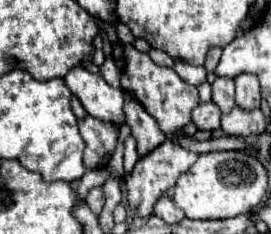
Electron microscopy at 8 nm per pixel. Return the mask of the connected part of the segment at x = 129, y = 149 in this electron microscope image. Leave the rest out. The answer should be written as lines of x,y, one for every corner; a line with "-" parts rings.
132,135
128,136
124,142
124,171
125,175
130,174
138,160
136,151
136,141

